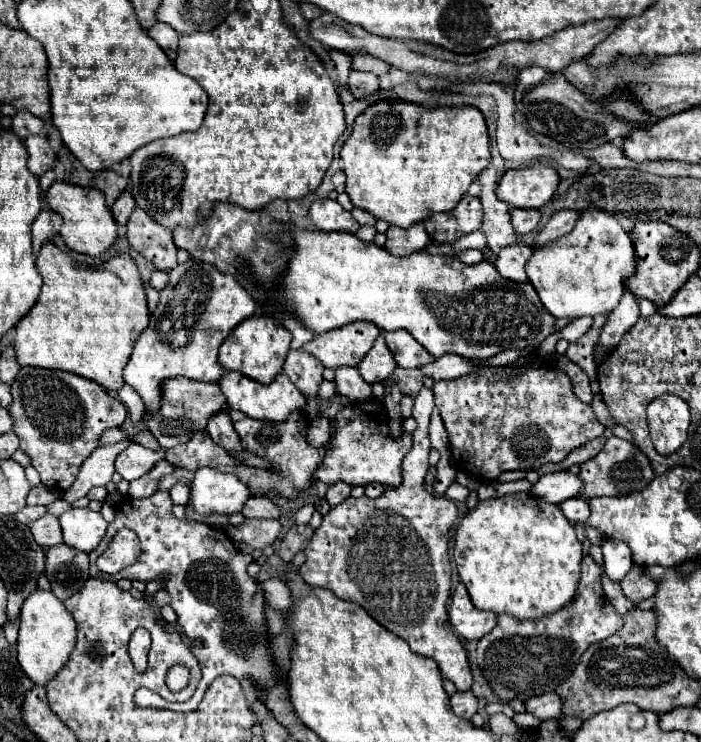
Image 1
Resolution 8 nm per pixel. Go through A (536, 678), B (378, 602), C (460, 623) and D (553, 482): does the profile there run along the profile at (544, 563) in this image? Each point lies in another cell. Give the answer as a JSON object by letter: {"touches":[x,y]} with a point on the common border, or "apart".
{"A":{"touches":[554,612]},"B":{"touches":[451,539]},"C":{"touches":[473,603]},"D":{"touches":[541,499]}}

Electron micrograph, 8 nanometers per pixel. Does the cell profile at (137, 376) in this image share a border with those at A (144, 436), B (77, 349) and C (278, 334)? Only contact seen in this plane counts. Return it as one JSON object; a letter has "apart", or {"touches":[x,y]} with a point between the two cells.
{"A":"apart","B":{"touches":[132,346]},"C":{"touches":[227,335]}}

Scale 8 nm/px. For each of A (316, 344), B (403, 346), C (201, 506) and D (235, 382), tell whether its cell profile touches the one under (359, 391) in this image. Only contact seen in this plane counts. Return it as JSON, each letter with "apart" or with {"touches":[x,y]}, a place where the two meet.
{"A":{"touches":[345,365]},"B":"apart","C":"apart","D":"apart"}

